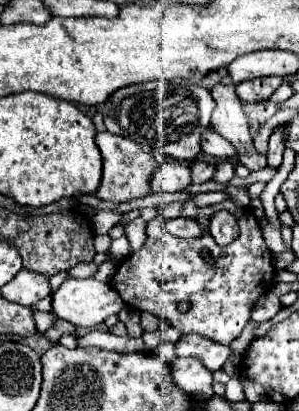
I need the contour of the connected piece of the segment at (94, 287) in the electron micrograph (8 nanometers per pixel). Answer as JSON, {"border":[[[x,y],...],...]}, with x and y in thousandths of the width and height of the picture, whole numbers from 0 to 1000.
{"border":[[[318,674],[304,679],[217,679],[204,689],[204,698],[177,713],[177,762],[197,776],[217,776],[258,796],[318,796],[331,786],[344,786],[365,766],[391,766],[418,737],[411,727],[398,727],[398,713],[371,698],[371,689],[338,689]]]}

